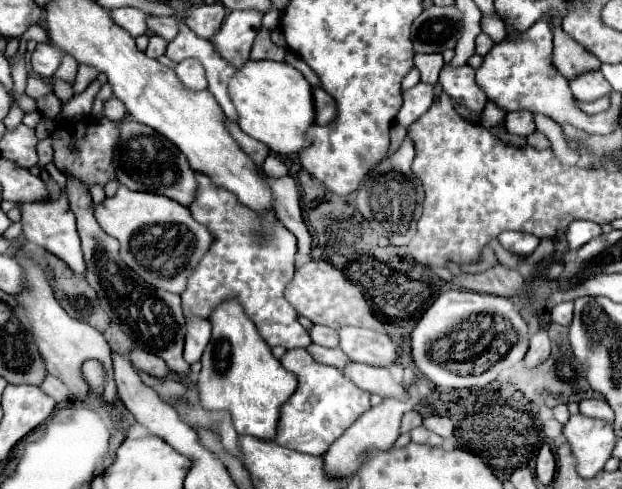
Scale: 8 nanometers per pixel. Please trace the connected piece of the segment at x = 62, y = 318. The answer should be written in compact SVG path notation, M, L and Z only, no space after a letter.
M20 259L22 267L24 267L24 273L26 273L26 279L28 279L28 285L30 285L30 291L28 293L22 293L18 295L18 303L26 309L26 315L28 315L28 321L30 321L30 327L32 327L32 335L34 335L34 341L36 345L40 347L40 353L44 357L44 363L46 363L46 369L50 375L58 377L68 389L70 393L84 401L88 399L88 383L86 379L82 377L82 363L88 361L88 359L98 359L104 369L106 369L106 387L104 387L104 393L100 395L100 403L104 407L110 407L110 409L116 409L120 413L120 421L118 421L118 429L122 431L128 431L132 429L134 425L138 425L138 421L134 421L132 413L122 405L118 393L116 393L116 385L114 385L114 371L112 371L112 353L110 353L110 347L106 343L106 339L102 337L102 333L98 333L98 329L82 323L82 321L76 321L72 319L60 305L58 301L54 299L54 293L44 277L44 271L40 267L36 267L32 261L28 259Z

